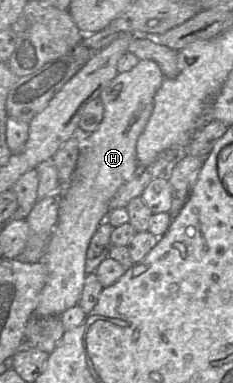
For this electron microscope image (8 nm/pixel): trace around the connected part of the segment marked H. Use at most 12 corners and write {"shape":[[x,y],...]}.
{"shape":[[140,60],[101,92],[42,261],[34,311],[77,305],[86,252],[138,165],[164,81]]}

